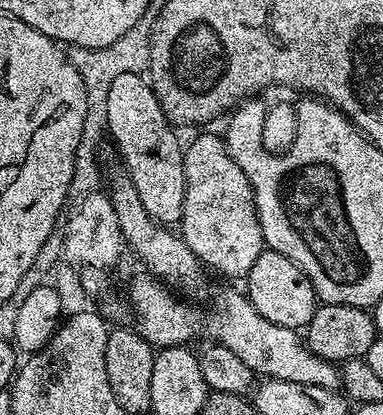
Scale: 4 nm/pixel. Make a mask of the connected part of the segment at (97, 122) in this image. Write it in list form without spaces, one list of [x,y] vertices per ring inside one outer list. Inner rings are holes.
[[[142,22],[136,24],[127,34],[123,34],[123,38],[119,38],[119,42],[111,42],[111,46],[103,46],[102,48],[70,47],[68,49],[69,61],[73,63],[75,70],[79,70],[79,74],[83,78],[83,90],[87,94],[87,114],[83,118],[83,134],[79,138],[75,166],[71,170],[71,186],[67,186],[67,198],[65,199],[70,207],[75,207],[80,200],[87,198],[87,194],[96,192],[102,187],[103,176],[101,180],[101,164],[97,161],[97,147],[100,146],[101,139],[106,139],[109,126],[107,122],[107,94],[111,90],[111,82],[115,82],[115,78],[119,78],[119,74],[144,73],[148,69],[149,29],[150,25]]]

